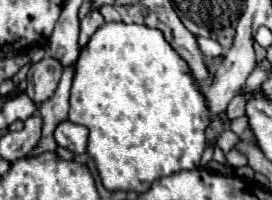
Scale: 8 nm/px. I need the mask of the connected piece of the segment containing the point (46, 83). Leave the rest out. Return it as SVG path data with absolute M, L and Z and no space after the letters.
M50 56L32 64L28 70L28 88L26 88L28 98L36 106L40 106L56 90L60 76L62 76L62 64Z

